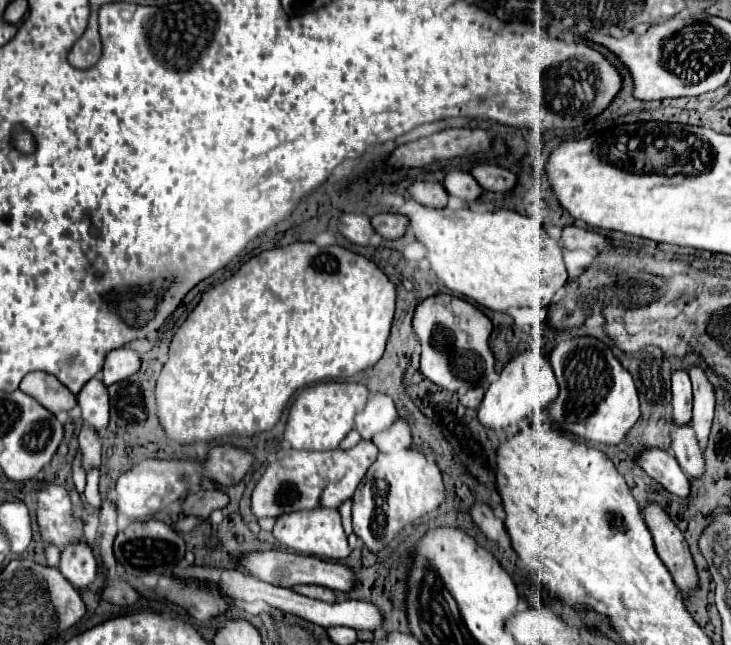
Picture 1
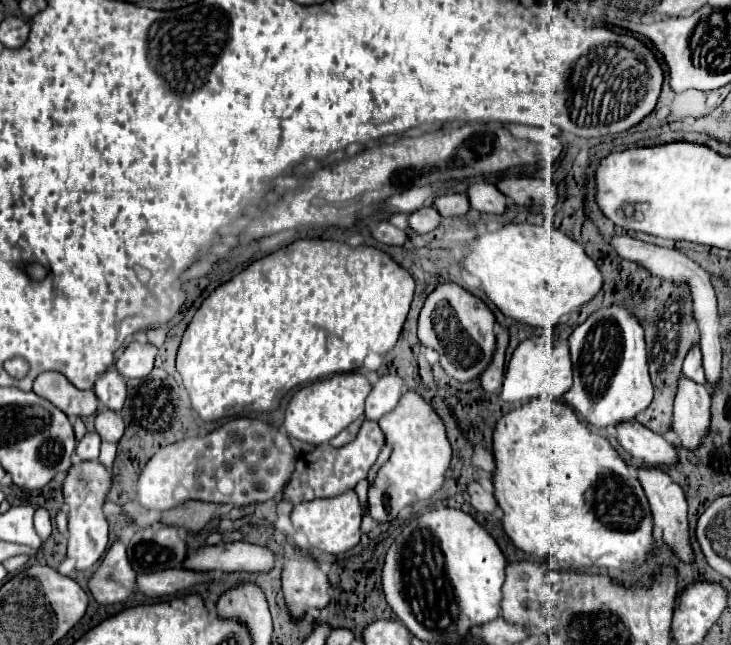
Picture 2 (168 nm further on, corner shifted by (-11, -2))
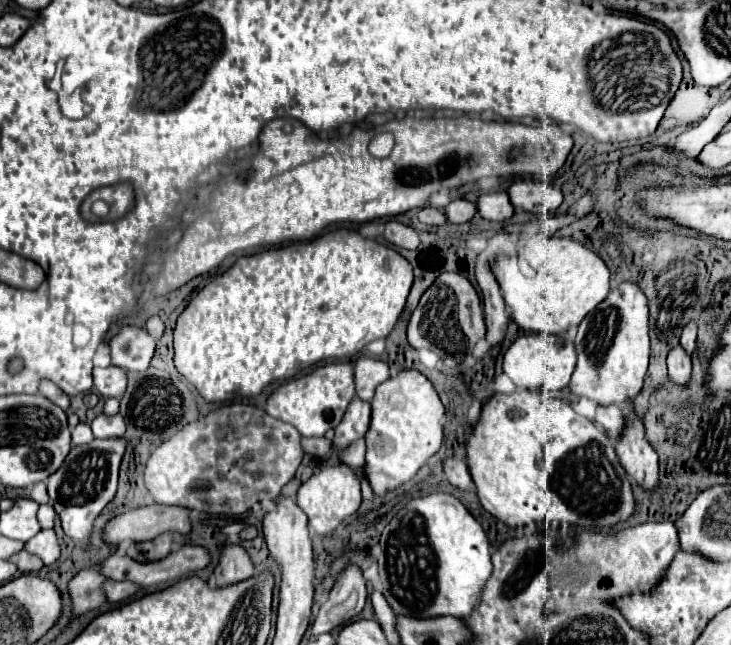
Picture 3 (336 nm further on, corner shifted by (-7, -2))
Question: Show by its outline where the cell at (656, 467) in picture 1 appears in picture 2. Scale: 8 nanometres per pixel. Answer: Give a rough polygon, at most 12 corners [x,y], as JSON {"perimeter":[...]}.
{"perimeter":[[638,421],[614,427],[618,443],[650,465],[676,463],[674,447]]}

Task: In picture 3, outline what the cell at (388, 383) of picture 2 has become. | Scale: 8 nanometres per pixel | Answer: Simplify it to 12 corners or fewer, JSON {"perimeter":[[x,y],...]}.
{"perimeter":[[360,357],[354,365],[356,395],[370,403],[390,379],[384,361]]}

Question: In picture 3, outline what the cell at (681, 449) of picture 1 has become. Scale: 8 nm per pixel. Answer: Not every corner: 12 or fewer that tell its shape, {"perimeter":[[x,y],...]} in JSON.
{"perimeter":[[678,345],[668,353],[668,377],[686,385],[690,355]]}

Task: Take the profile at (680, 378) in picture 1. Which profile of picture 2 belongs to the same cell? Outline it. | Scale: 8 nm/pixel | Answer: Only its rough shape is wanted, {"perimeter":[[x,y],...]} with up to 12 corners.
{"perimeter":[[692,345],[682,373],[706,383],[700,345]]}

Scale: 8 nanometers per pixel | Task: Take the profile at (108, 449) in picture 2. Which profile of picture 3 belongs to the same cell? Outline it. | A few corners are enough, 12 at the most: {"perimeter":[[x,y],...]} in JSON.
{"perimeter":[[98,415],[92,433],[98,439],[122,437],[126,431],[122,415]]}

